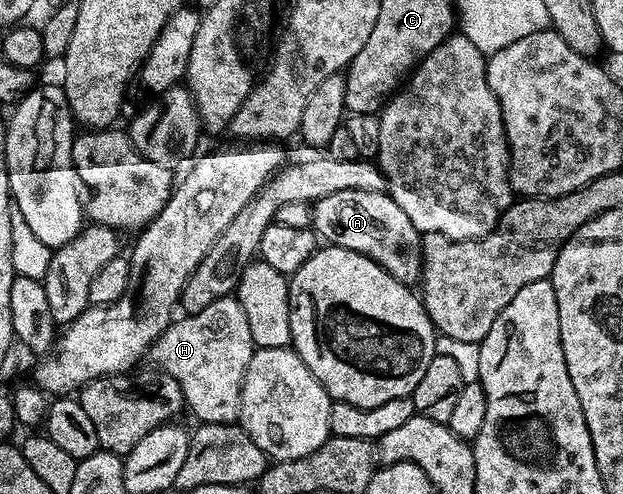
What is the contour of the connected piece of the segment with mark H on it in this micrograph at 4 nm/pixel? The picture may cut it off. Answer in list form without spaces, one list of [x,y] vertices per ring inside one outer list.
[[[234,295],[226,296],[221,298],[217,302],[209,302],[209,306],[205,306],[205,310],[200,312],[193,312],[182,317],[184,320],[179,320],[180,318],[172,319],[172,322],[168,328],[163,331],[163,333],[155,339],[155,343],[152,344],[150,348],[150,355],[153,357],[155,355],[155,360],[162,371],[167,372],[173,379],[177,382],[177,386],[181,386],[183,391],[183,399],[185,401],[186,407],[191,408],[191,412],[196,416],[196,421],[205,424],[234,424],[239,419],[239,398],[241,396],[241,386],[243,385],[243,379],[245,378],[245,370],[249,366],[249,358],[255,353],[256,346],[253,342],[253,338],[249,334],[249,322],[245,319],[245,312],[241,310],[238,299]]]

